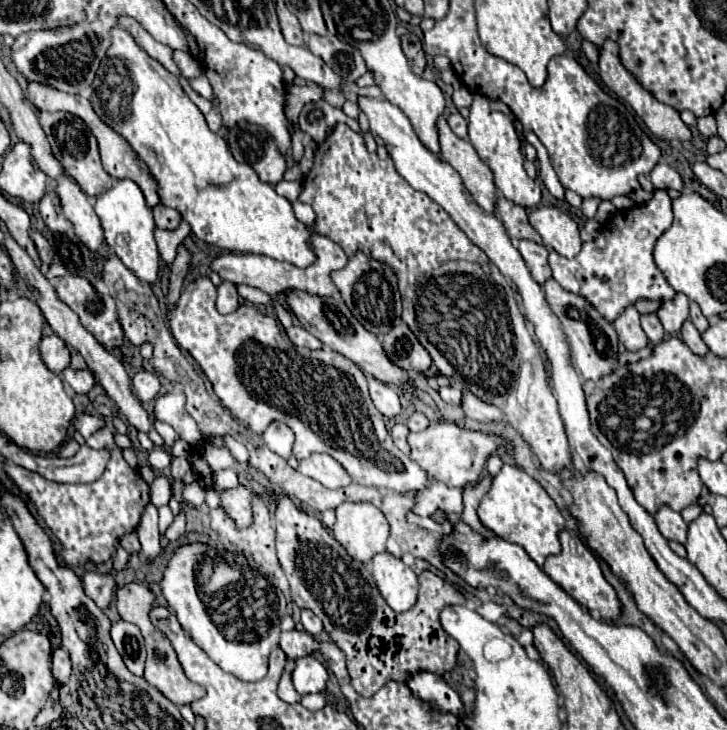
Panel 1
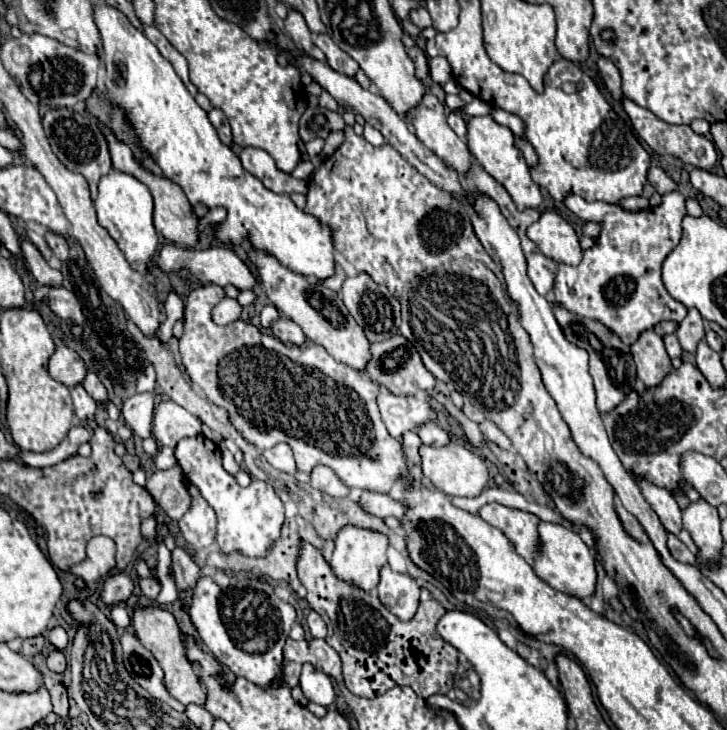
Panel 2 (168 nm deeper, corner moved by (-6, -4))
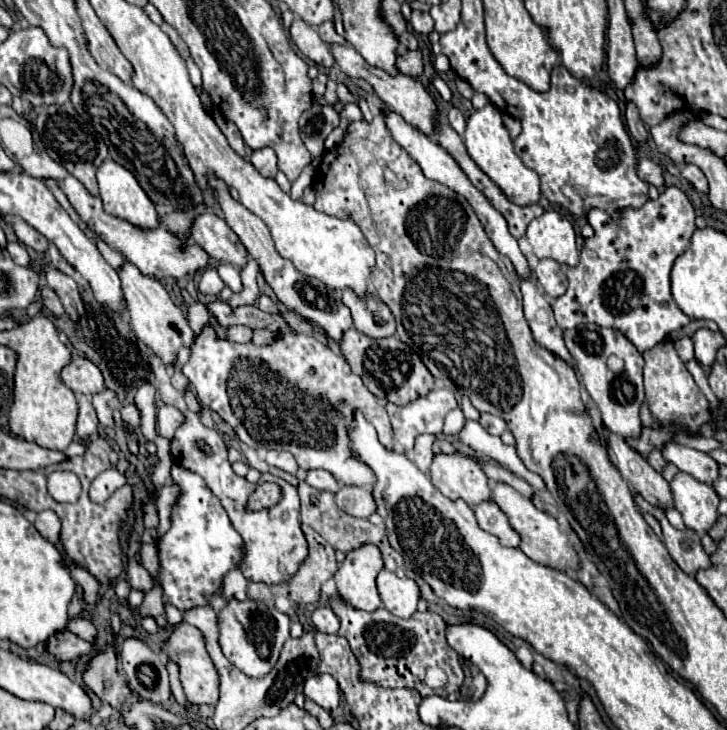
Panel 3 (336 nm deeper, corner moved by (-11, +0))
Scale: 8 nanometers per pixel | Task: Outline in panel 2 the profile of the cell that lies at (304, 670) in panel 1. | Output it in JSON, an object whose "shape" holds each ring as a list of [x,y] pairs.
{"shape":[[[312,664],[302,666],[300,688],[310,702],[316,702],[320,706],[330,706],[336,698],[330,676],[326,676],[322,670],[316,670]]]}

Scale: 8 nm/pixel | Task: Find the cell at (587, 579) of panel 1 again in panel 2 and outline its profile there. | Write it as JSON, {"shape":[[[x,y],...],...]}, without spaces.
{"shape":[[[542,522],[538,526],[538,532],[542,536],[542,548],[532,564],[536,574],[560,592],[566,592],[580,600],[592,598],[596,592],[596,564],[594,564],[594,556],[590,548],[584,544],[580,534],[560,524],[550,524],[550,522]]]}

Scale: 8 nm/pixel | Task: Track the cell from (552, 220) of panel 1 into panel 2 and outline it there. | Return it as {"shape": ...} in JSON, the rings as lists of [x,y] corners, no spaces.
{"shape":[[[544,212],[538,222],[528,228],[528,238],[538,244],[538,250],[562,264],[576,266],[582,260],[582,248],[574,228],[556,212]]]}

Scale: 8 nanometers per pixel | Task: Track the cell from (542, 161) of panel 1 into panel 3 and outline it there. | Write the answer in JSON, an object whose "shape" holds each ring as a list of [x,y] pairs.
{"shape":[[[669,186],[657,200],[649,200],[641,210],[623,210],[623,216],[617,220],[603,210],[591,210],[587,220],[595,234],[585,240],[579,264],[567,270],[567,292],[553,302],[553,312],[559,328],[567,330],[581,324],[615,328],[623,332],[627,340],[643,354],[655,344],[663,342],[677,328],[687,326],[687,316],[679,312],[679,306],[671,296],[671,268],[677,256],[689,248],[691,234],[695,232],[695,212],[689,198],[679,188]]]}

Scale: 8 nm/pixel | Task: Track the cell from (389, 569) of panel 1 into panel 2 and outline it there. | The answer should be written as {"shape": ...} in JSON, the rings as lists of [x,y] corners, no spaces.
{"shape":[[[384,566],[380,570],[378,596],[394,616],[398,616],[400,620],[410,620],[418,608],[420,588],[408,574],[398,574],[392,572],[390,566]]]}

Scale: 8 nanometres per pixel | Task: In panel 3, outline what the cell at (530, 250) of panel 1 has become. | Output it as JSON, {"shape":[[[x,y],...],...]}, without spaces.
{"shape":[[[541,260],[533,270],[537,282],[543,286],[543,292],[549,298],[559,298],[567,290],[567,278],[561,270],[561,264],[555,260]]]}

